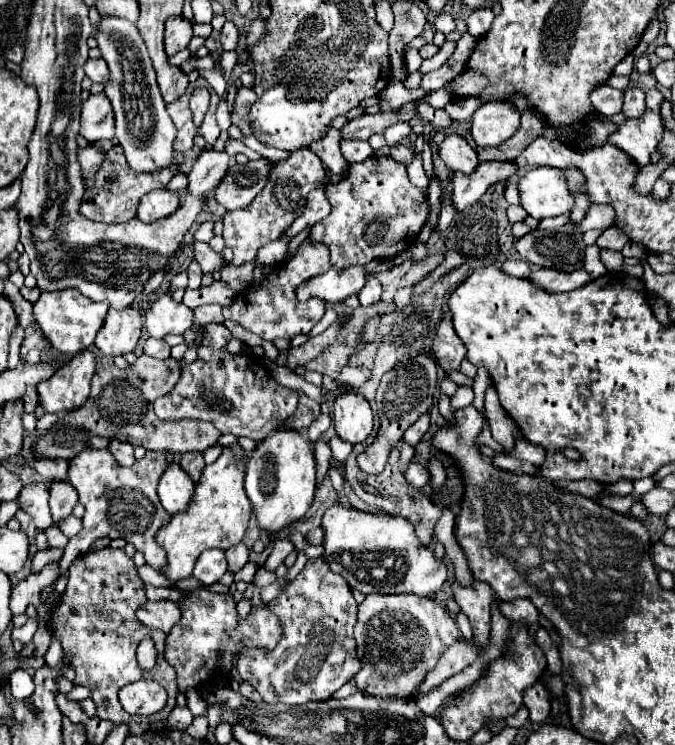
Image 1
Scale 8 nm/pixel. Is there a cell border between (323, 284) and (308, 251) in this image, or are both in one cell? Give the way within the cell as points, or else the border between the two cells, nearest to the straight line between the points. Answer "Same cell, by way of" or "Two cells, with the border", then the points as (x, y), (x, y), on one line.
Two cells, with the border (296, 290), (306, 281), (322, 273), (327, 273), (333, 268)

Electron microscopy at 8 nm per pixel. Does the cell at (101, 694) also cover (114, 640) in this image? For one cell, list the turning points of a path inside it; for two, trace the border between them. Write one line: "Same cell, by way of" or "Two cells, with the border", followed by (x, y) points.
Same cell, by way of (108, 665)

